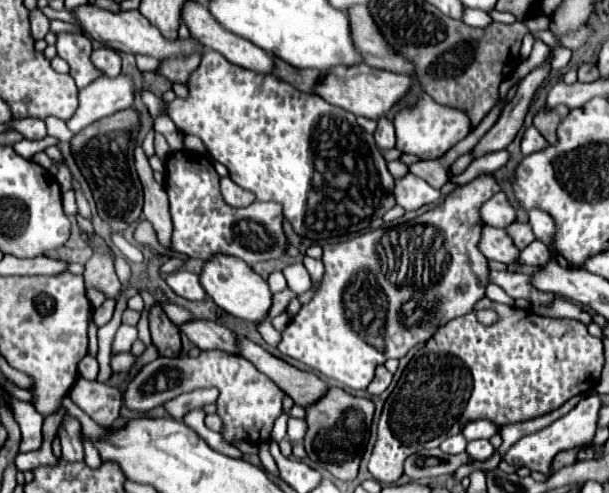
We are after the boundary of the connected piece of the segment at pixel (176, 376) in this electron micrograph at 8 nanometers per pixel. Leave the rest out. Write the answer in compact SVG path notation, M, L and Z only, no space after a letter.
M201 351L199 357L157 357L149 365L145 365L135 379L129 383L123 403L131 411L151 411L155 407L165 405L181 393L193 391L197 387L217 387L217 415L223 419L225 441L243 439L251 443L265 443L271 435L273 421L281 415L281 399L283 391L265 375L257 371L257 367L241 355L229 355L225 351Z

